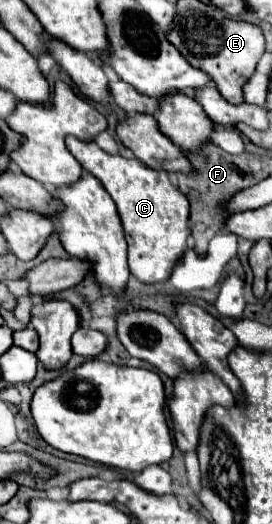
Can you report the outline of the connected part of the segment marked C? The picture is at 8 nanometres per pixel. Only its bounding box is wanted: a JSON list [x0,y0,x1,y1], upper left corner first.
[65,137,189,283]

